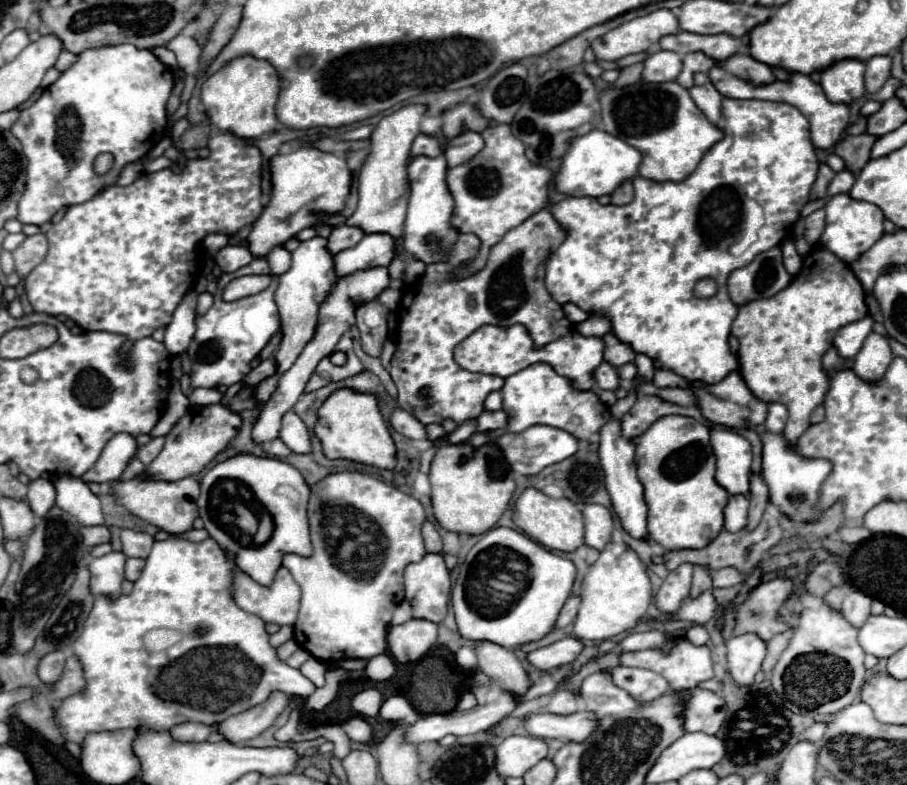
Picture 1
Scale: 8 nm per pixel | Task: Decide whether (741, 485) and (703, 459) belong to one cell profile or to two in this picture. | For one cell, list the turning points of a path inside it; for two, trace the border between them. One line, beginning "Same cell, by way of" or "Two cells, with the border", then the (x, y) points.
Two cells, with the border (710, 429), (710, 443), (712, 446), (713, 454), (716, 458), (715, 480), (725, 490), (727, 490), (727, 492), (730, 495)

